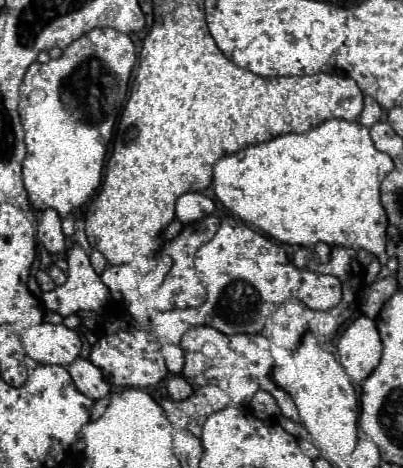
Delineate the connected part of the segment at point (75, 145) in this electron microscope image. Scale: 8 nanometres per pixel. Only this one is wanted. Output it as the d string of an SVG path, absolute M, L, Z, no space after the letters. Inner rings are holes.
M91 29L89 33L85 33L85 37L79 37L77 41L73 41L61 57L57 59L51 59L49 63L39 63L35 61L27 73L25 73L25 79L21 83L21 115L23 115L23 127L25 127L25 145L27 145L27 157L25 157L25 163L23 163L23 183L25 183L25 189L29 193L29 201L31 205L37 209L37 211L43 211L43 209L55 209L61 218L64 219L71 213L82 206L89 198L93 196L99 190L102 182L103 161L105 161L105 151L107 151L107 143L111 139L111 133L113 133L113 125L117 121L117 117L121 115L123 107L125 107L125 99L127 99L127 85L129 85L129 77L131 77L131 69L137 61L137 55L135 55L135 45L133 41L129 39L129 35L117 31L117 29ZM33 91L43 91L45 97L43 99L37 99L33 101L29 95Z

